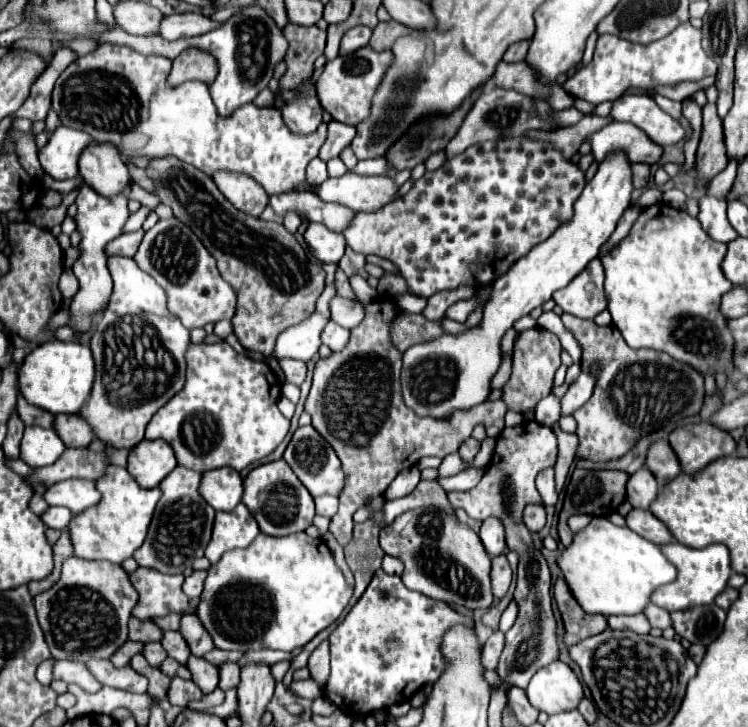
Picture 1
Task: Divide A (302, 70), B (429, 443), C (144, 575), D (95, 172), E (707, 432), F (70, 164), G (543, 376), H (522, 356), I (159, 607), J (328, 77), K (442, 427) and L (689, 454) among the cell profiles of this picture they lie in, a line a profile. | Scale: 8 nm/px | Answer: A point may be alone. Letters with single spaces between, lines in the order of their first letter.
A
B K
C I
D
E L
F
G H
J

